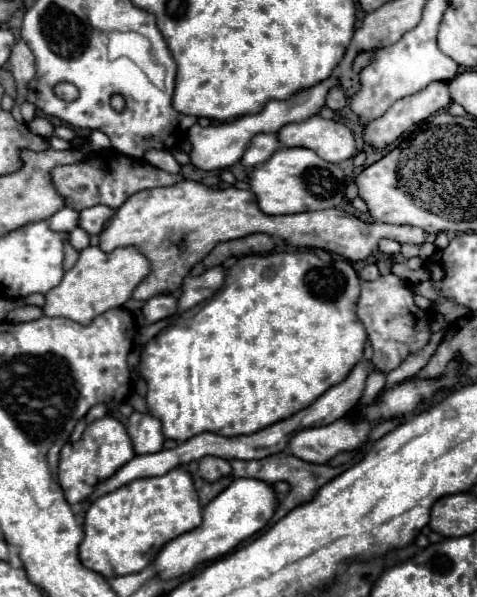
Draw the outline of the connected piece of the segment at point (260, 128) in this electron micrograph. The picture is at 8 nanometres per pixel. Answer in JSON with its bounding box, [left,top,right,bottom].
[188,75,340,171]

